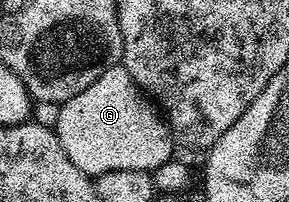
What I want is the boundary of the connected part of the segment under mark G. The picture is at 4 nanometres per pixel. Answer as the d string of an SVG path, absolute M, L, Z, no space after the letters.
M123 64L110 67L86 87L86 91L78 91L70 100L59 106L60 114L56 117L54 128L56 137L62 143L66 155L70 155L70 163L89 175L99 175L106 171L130 171L146 169L153 171L167 161L173 160L172 145L174 138L167 120L161 110L146 96L144 90L134 83L134 79L125 71Z

